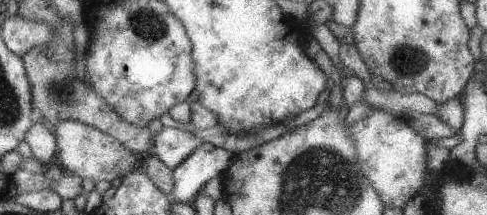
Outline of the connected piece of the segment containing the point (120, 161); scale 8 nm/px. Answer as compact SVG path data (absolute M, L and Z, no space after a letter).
M60 121L52 131L58 145L54 160L67 173L74 173L82 179L90 178L95 182L104 180L112 183L114 179L123 179L131 171L136 171L134 169L137 161L135 153L122 145L117 138L102 133L102 130L79 121Z

